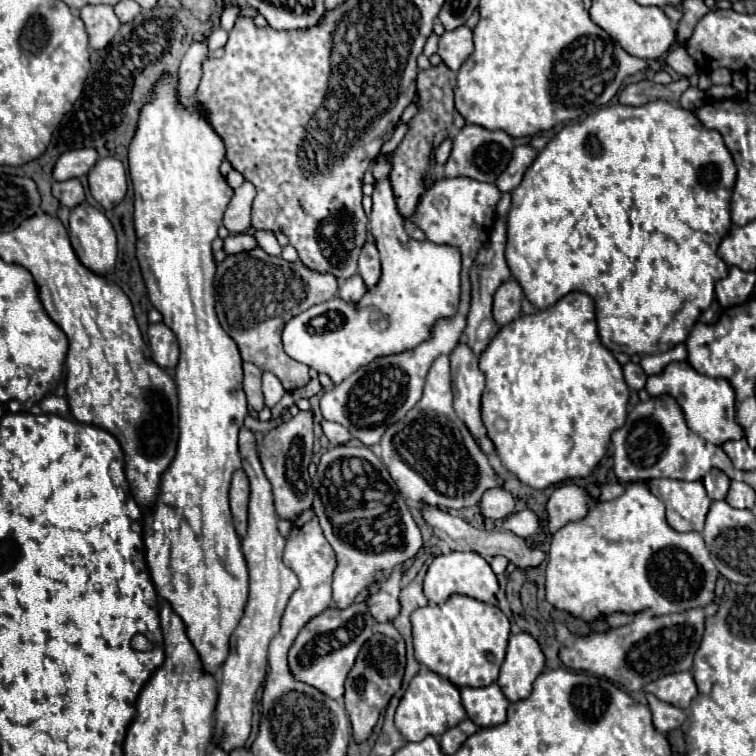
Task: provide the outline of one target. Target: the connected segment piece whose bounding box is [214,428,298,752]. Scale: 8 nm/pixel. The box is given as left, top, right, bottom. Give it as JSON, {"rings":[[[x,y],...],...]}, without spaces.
{"rings":[[[240,430],[240,456],[242,456],[242,470],[250,480],[250,504],[248,504],[248,534],[242,538],[242,550],[250,570],[250,596],[244,608],[244,616],[238,622],[232,634],[232,652],[222,664],[220,674],[220,694],[216,706],[216,728],[214,728],[214,742],[220,744],[226,752],[234,750],[236,746],[244,746],[250,732],[252,732],[252,718],[254,718],[254,698],[256,690],[262,686],[266,678],[266,658],[268,658],[268,644],[274,634],[280,630],[280,620],[288,598],[298,586],[296,574],[282,562],[284,552],[284,538],[278,534],[276,522],[278,516],[274,512],[274,496],[272,486],[262,470],[256,436],[252,430]]]}

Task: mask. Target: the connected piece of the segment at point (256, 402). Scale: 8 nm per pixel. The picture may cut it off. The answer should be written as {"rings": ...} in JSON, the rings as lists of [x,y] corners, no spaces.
{"rings":[[[242,362],[242,370],[244,370],[244,382],[242,382],[242,388],[244,388],[244,394],[248,398],[248,404],[254,408],[254,410],[262,410],[264,406],[264,398],[262,398],[262,386],[260,386],[260,370],[254,366],[254,364],[248,364],[248,362]]]}

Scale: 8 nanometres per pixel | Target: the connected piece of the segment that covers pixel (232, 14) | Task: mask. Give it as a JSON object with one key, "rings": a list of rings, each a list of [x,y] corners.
{"rings":[[[226,6],[226,8],[224,8],[224,12],[222,12],[222,28],[224,28],[226,32],[232,30],[234,22],[236,22],[236,18],[238,18],[238,12],[240,12],[238,6]]]}

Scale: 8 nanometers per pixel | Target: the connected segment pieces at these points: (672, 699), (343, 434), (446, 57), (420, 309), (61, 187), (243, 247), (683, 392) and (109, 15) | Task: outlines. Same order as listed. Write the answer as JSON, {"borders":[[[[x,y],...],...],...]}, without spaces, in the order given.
{"borders":[[[[676,672],[676,674],[662,676],[662,678],[646,684],[644,692],[652,692],[660,700],[674,704],[678,708],[688,708],[692,698],[698,694],[690,672]]],[[[324,420],[322,422],[322,430],[328,436],[328,440],[330,440],[332,446],[342,446],[342,444],[348,444],[352,440],[352,434],[344,426],[340,426],[336,422],[326,422]]],[[[460,26],[452,32],[444,32],[438,42],[438,56],[452,72],[458,72],[458,68],[472,56],[472,52],[472,32],[466,26]]],[[[380,154],[372,166],[376,182],[368,226],[382,260],[380,282],[356,306],[336,296],[294,316],[282,330],[284,352],[296,362],[328,374],[334,386],[378,356],[416,348],[430,338],[430,328],[438,318],[452,316],[458,310],[460,252],[428,240],[416,242],[406,234],[390,184],[390,158],[392,154]]],[[[68,180],[68,182],[54,182],[52,184],[52,196],[58,198],[58,202],[66,208],[76,208],[84,202],[84,188],[80,180]]],[[[242,232],[242,234],[232,234],[228,238],[224,238],[224,252],[226,254],[238,254],[238,252],[248,252],[258,248],[258,242],[252,234]]],[[[672,362],[660,374],[648,376],[646,392],[650,396],[660,396],[660,394],[672,396],[682,408],[684,420],[692,430],[692,434],[696,434],[706,444],[722,446],[724,442],[740,440],[746,434],[744,428],[736,422],[736,394],[730,382],[724,378],[710,378],[698,374],[696,370],[692,370],[688,362]]],[[[106,4],[104,6],[84,6],[80,10],[80,18],[90,36],[92,50],[106,48],[120,28],[120,22],[116,14],[112,12],[112,6],[106,6]]]]}

